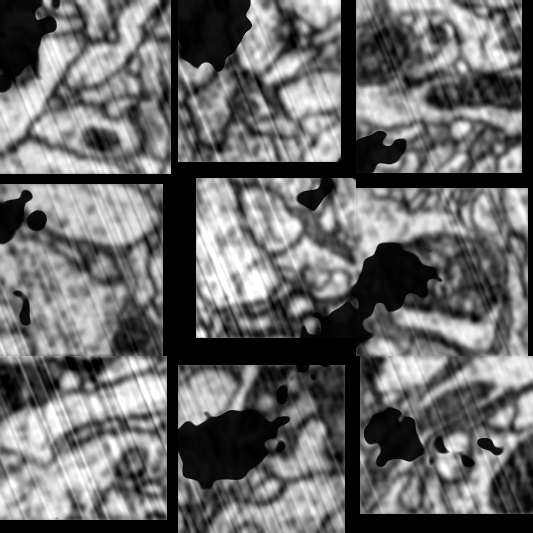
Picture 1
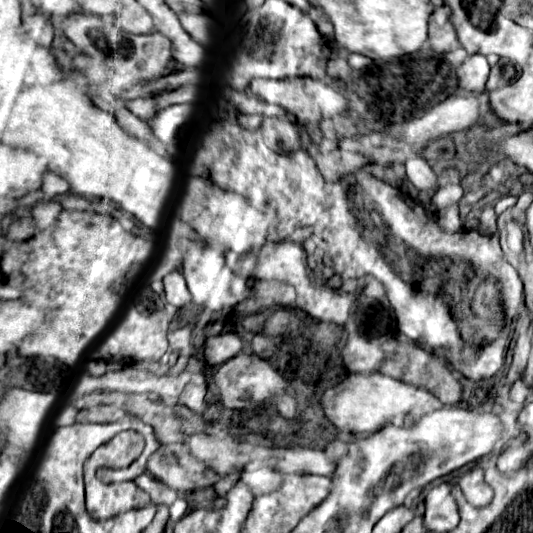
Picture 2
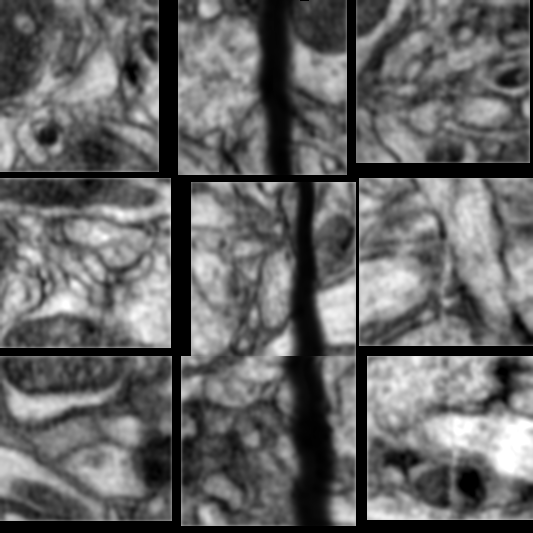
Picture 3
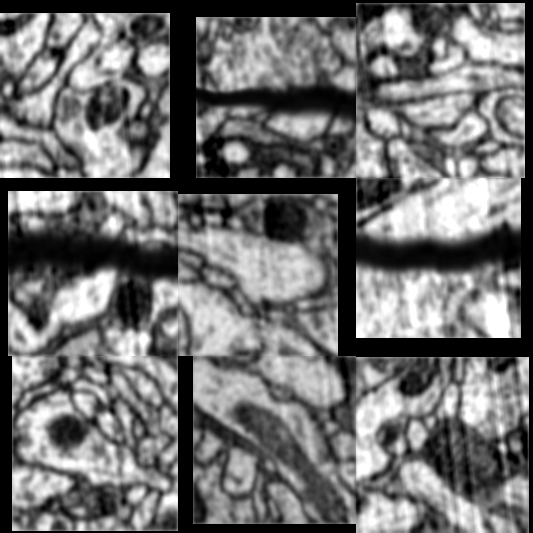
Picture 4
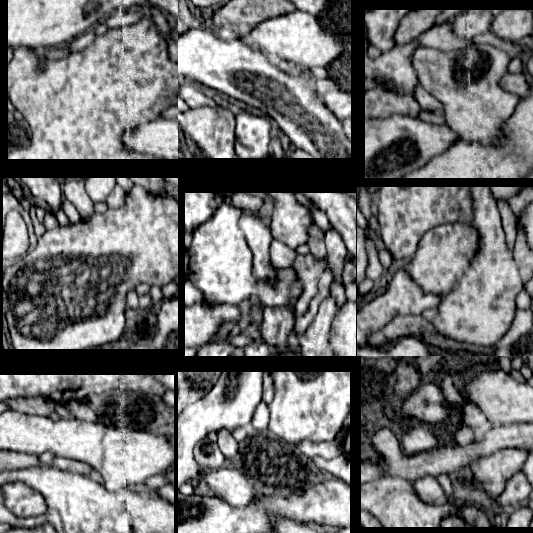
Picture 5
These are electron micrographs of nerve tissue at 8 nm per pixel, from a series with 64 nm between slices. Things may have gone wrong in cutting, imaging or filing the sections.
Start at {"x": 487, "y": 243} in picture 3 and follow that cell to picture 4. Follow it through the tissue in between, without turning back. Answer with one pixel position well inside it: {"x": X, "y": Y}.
{"x": 95, "y": 127}

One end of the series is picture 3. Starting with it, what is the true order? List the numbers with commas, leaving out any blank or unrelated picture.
3, 1, 5, 4, 2

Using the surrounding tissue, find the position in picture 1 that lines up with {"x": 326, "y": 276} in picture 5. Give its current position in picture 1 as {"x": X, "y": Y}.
{"x": 160, "y": 71}

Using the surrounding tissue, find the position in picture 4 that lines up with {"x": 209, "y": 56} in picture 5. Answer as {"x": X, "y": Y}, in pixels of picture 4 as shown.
{"x": 204, "y": 381}

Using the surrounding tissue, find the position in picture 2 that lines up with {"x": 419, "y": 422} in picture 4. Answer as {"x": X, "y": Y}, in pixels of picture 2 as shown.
{"x": 475, "y": 58}

